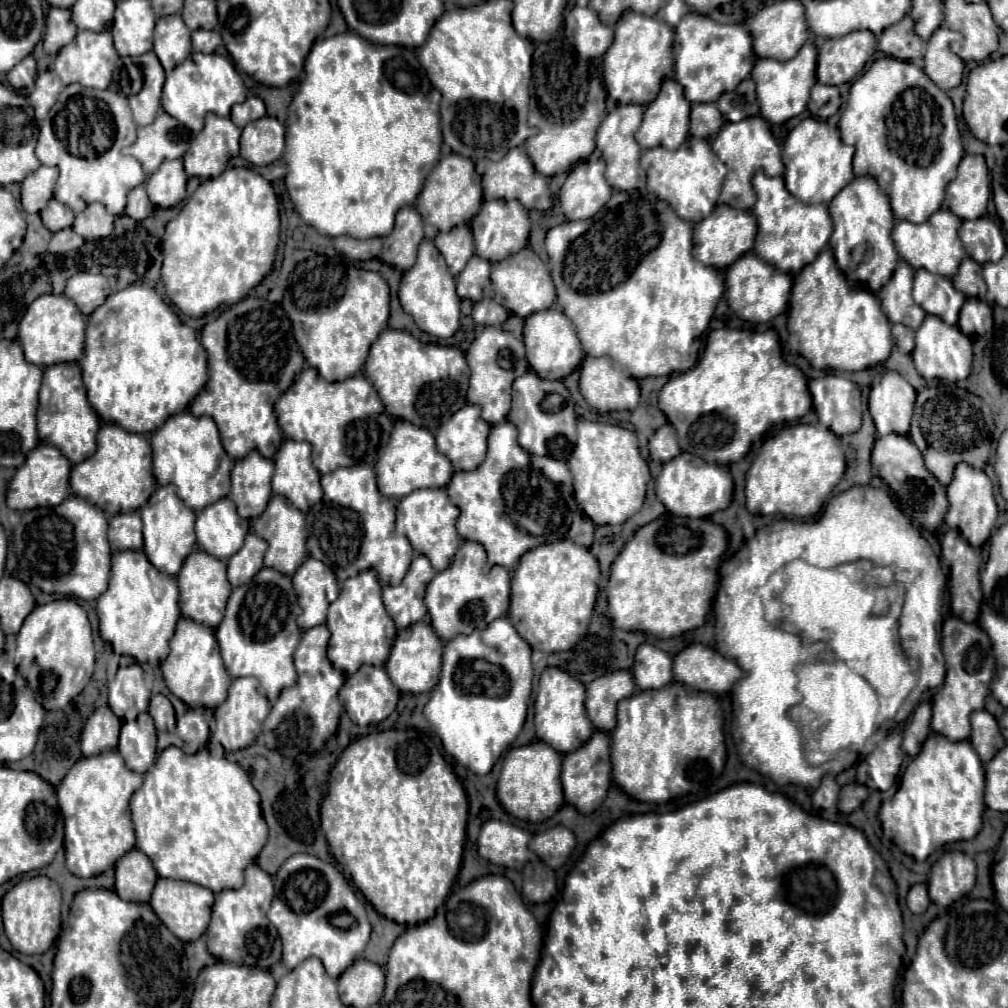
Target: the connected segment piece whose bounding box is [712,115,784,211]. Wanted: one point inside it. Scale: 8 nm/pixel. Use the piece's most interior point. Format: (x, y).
(746, 146)

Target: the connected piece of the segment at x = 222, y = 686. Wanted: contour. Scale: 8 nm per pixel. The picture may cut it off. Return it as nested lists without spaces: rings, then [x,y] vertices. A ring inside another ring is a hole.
[[[182,617],[178,621],[176,633],[170,639],[170,655],[162,663],[162,673],[168,689],[192,709],[198,709],[198,707],[214,709],[220,703],[224,703],[228,695],[230,677],[224,671],[214,629],[194,623],[192,619]]]

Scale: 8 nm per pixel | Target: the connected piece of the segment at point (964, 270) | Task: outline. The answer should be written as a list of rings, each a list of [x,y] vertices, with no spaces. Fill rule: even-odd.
[[[964,257],[958,275],[952,279],[954,287],[958,287],[958,291],[962,291],[966,297],[976,297],[976,299],[984,299],[986,295],[986,283],[982,279],[982,265],[976,263],[970,257]]]

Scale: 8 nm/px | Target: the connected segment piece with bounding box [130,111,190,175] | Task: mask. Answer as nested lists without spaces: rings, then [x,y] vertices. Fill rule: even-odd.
[[[160,113],[154,123],[138,127],[138,139],[130,155],[140,161],[142,169],[152,175],[164,161],[180,159],[190,147],[190,131],[168,113]]]

